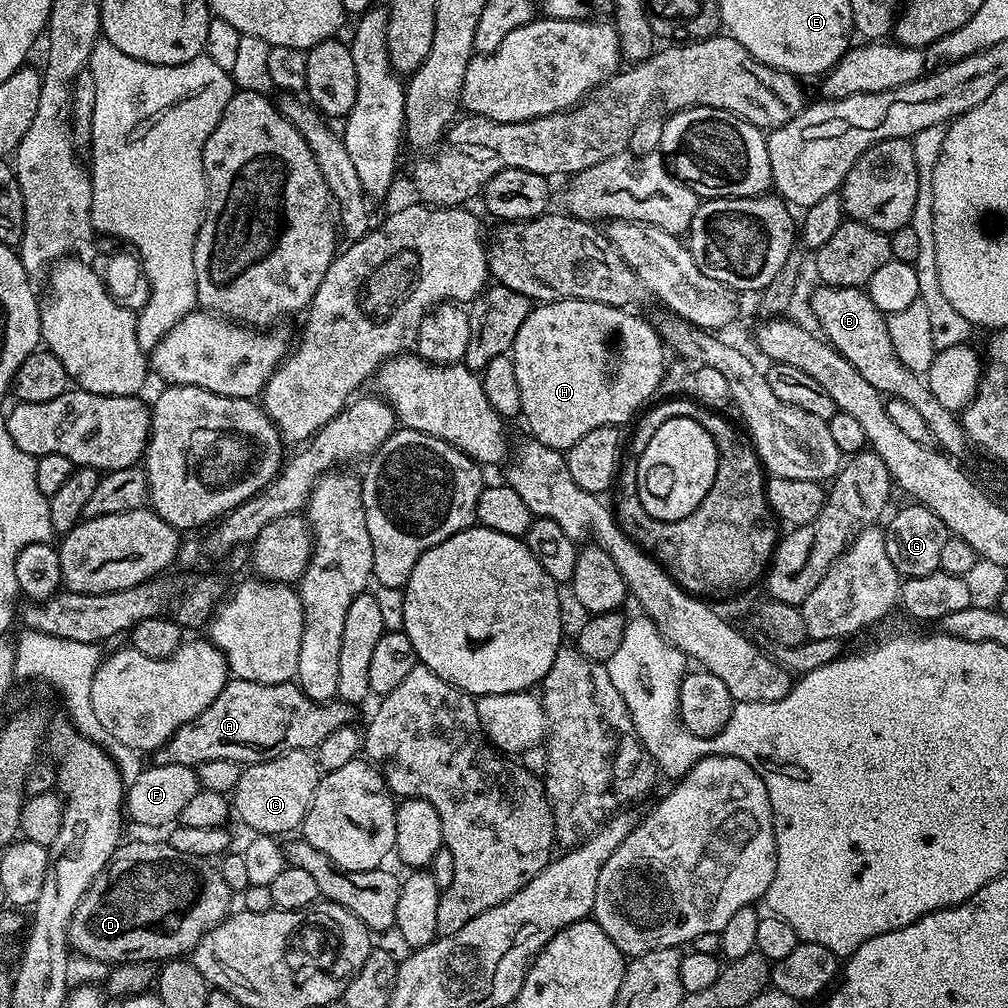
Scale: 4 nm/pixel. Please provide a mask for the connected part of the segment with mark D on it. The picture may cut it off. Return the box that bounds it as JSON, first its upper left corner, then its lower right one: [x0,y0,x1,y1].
[68,840,234,966]

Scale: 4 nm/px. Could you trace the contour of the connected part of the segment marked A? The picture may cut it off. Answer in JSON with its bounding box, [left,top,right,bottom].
[154,679,357,766]

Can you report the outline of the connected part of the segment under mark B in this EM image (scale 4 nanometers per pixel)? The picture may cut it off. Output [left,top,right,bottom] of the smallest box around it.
[810,284,970,460]

